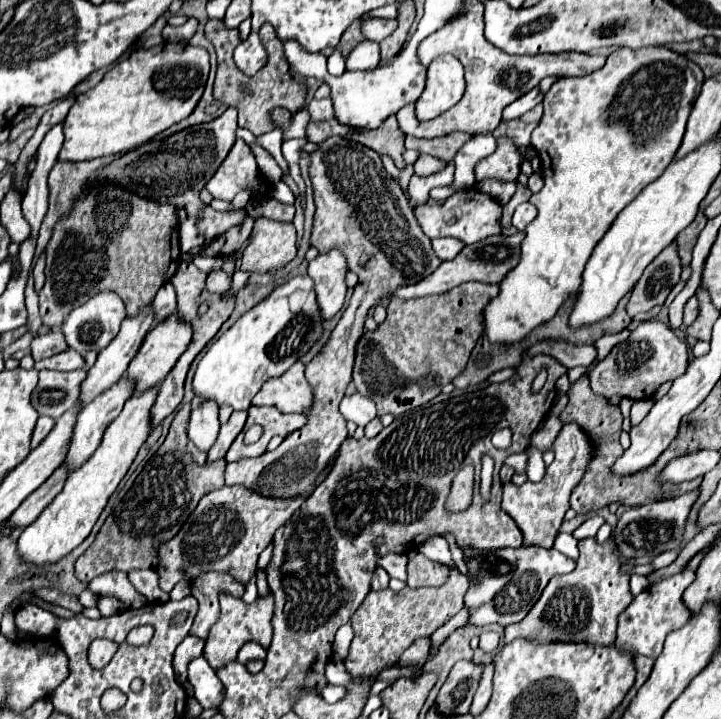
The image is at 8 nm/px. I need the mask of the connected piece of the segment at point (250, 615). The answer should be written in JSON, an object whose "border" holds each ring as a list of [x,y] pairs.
{"border":[[[221,592],[219,594],[219,604],[221,604],[219,620],[209,630],[209,636],[207,636],[205,648],[203,648],[203,656],[207,658],[207,662],[211,664],[213,670],[233,662],[237,658],[237,652],[241,650],[241,646],[245,642],[257,642],[263,648],[271,646],[271,638],[273,638],[273,628],[271,628],[273,596],[271,596],[271,592],[265,594],[265,596],[259,596],[253,604],[245,604],[241,598],[235,598],[227,592]]]}

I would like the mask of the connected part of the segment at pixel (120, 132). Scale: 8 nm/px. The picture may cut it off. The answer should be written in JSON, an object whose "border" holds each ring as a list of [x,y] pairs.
{"border":[[[163,42],[149,50],[141,48],[133,52],[129,58],[117,62],[95,88],[75,98],[75,104],[71,106],[63,124],[65,142],[59,152],[59,160],[83,162],[99,156],[113,156],[119,152],[127,152],[137,148],[139,144],[149,142],[169,126],[185,120],[195,110],[205,90],[207,74],[209,74],[209,52],[199,46]]]}

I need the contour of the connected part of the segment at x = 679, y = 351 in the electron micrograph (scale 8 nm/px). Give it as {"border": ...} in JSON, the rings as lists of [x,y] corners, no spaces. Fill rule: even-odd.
{"border":[[[643,322],[635,326],[629,338],[625,342],[619,342],[605,360],[597,362],[591,368],[589,380],[591,380],[591,388],[605,398],[619,394],[631,400],[645,400],[645,398],[653,398],[655,390],[661,384],[683,376],[687,364],[689,364],[687,346],[683,340],[675,336],[675,332],[667,324]]]}

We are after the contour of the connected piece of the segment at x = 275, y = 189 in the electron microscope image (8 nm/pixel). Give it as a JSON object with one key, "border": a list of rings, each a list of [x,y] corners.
{"border":[[[277,182],[277,184],[273,184],[273,186],[271,186],[271,196],[273,196],[275,200],[283,202],[283,204],[293,204],[293,202],[295,202],[293,192],[291,192],[291,190],[289,190],[289,186],[287,186],[287,184],[283,184],[283,182]]]}

